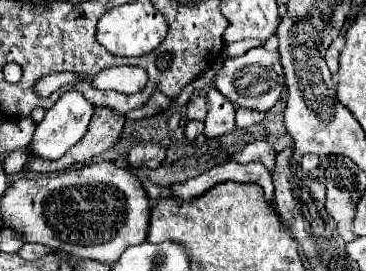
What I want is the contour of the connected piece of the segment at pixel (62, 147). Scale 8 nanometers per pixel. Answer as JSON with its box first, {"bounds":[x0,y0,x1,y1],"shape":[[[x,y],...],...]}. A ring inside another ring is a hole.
{"bounds":[29,91,95,161],"shape":[[[69,91],[69,93],[61,95],[59,101],[47,111],[43,121],[37,125],[37,131],[29,143],[29,149],[33,151],[33,155],[37,155],[41,159],[49,159],[49,161],[63,157],[65,151],[71,149],[77,141],[81,141],[81,137],[87,133],[93,111],[95,109],[87,103],[87,99],[79,91]]]}

